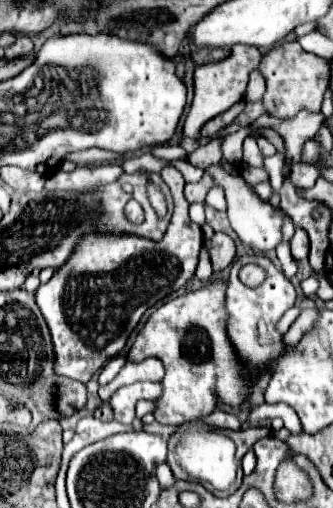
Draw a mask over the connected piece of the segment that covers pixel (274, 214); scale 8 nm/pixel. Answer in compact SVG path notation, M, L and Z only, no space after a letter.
M212 164L212 166L206 168L201 181L185 184L184 195L190 204L199 203L203 198L203 193L207 192L207 189L211 186L222 186L224 188L226 202L228 202L226 214L228 214L230 226L242 238L244 244L248 244L248 246L252 246L260 252L266 252L266 250L276 248L282 242L282 224L284 224L284 218L288 214L284 210L274 208L272 204L260 200L258 194L246 184L246 180L242 178L240 172L236 172L236 170L228 172L222 164Z

